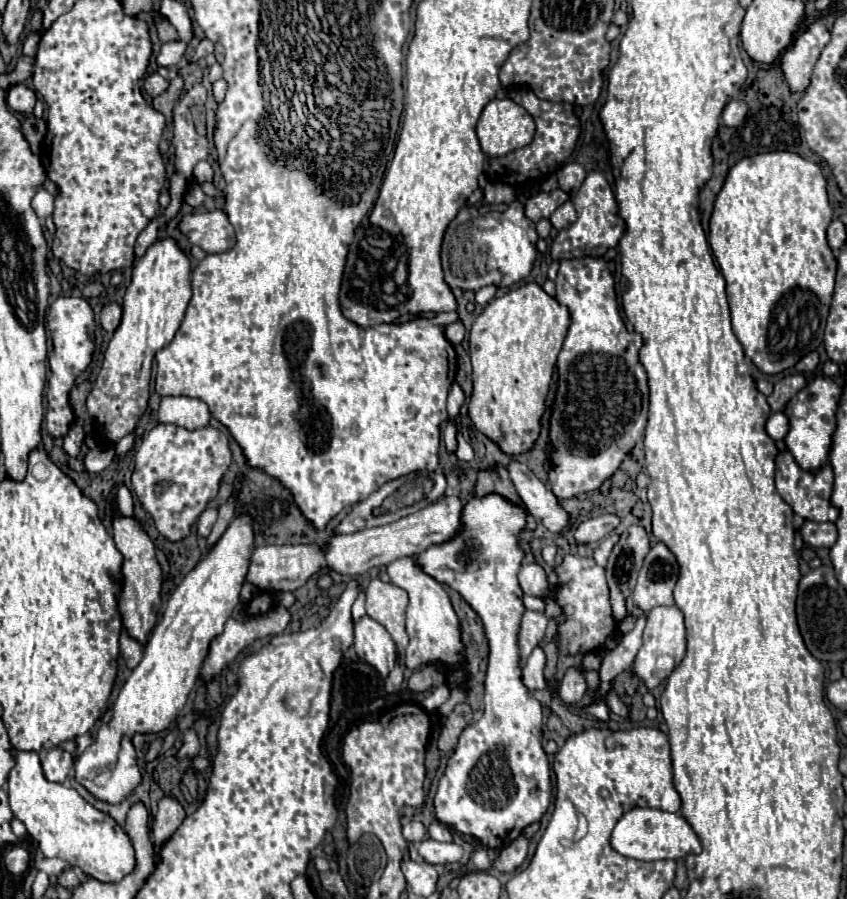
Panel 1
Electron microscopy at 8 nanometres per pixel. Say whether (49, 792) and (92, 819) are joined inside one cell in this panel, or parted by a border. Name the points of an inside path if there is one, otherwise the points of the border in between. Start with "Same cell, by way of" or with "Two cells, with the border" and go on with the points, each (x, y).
Same cell, by way of (73, 803)

